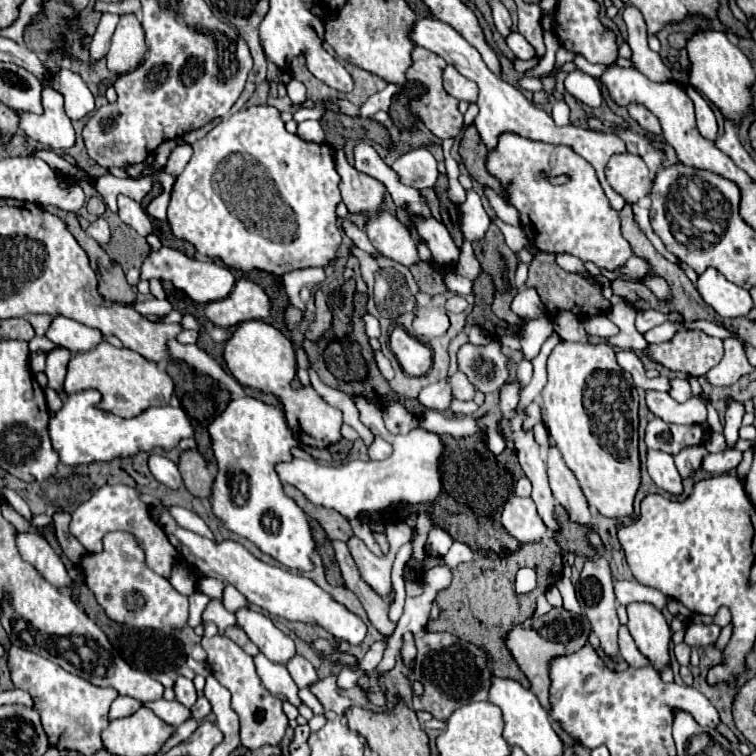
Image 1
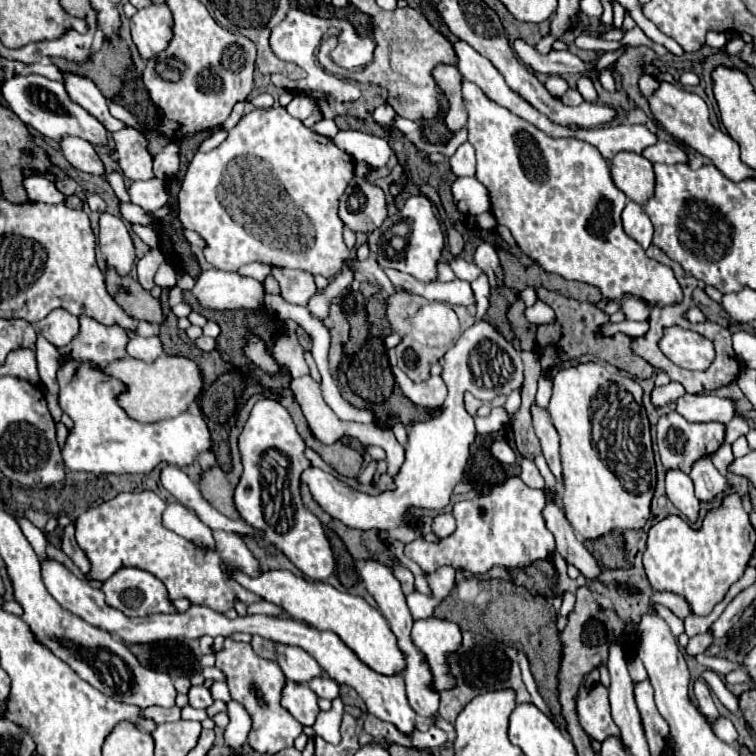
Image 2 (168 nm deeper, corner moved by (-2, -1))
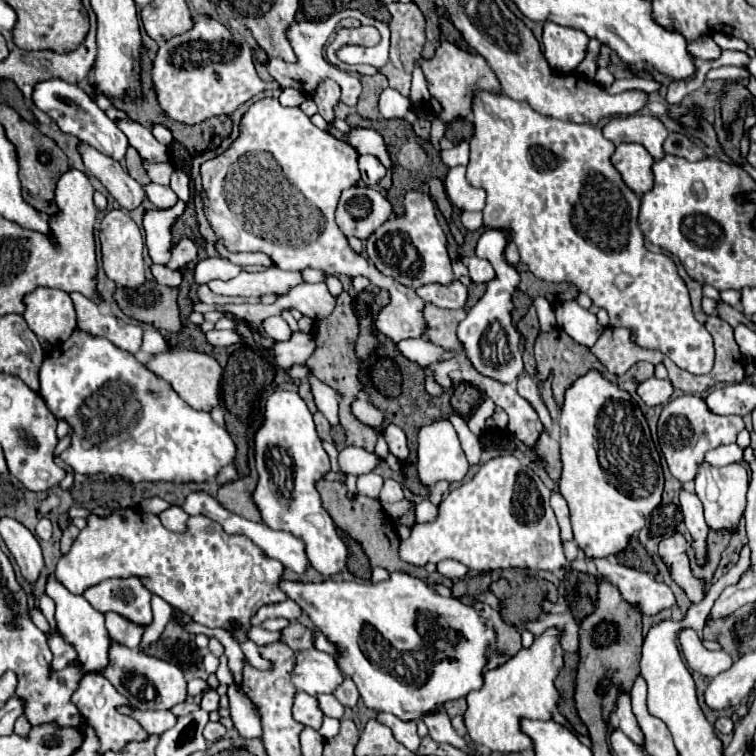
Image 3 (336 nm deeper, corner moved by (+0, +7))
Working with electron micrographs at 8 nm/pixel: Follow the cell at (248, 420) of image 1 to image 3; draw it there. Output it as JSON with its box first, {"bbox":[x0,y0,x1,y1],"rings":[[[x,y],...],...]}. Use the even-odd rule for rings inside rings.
{"bbox":[251,388,347,575],"rings":[[[277,388],[267,397],[265,421],[255,433],[255,467],[259,479],[251,499],[261,513],[261,521],[271,529],[283,529],[301,539],[309,565],[321,575],[339,573],[347,561],[347,547],[339,539],[329,513],[321,507],[315,489],[315,481],[329,471],[329,457],[317,437],[313,415],[297,393]]]}

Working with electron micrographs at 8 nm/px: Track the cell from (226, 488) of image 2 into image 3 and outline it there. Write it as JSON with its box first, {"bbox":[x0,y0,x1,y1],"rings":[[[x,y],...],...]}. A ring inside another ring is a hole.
{"bbox":[217,469,261,521],"rings":[[[251,469],[251,473],[247,477],[233,479],[229,483],[225,483],[223,487],[219,487],[217,501],[231,513],[237,513],[249,521],[259,521],[261,519],[259,511],[251,501],[255,483],[257,483],[257,473]]]}

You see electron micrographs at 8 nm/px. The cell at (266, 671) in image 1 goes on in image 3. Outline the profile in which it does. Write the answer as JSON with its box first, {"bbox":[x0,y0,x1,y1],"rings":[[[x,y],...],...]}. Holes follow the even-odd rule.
{"bbox":[293,691,323,729],"rings":[[[297,691],[295,703],[293,703],[293,717],[303,725],[319,729],[323,713],[321,713],[321,709],[317,709],[317,697]]]}

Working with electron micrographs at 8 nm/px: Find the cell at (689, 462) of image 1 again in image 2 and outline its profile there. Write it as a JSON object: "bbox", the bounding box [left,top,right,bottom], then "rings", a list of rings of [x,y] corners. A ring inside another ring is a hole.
{"bbox":[691,457,731,503],"rings":[[[703,457],[703,461],[697,461],[693,465],[691,479],[695,483],[695,495],[703,503],[711,503],[719,493],[731,491],[729,481],[715,469],[709,457]]]}

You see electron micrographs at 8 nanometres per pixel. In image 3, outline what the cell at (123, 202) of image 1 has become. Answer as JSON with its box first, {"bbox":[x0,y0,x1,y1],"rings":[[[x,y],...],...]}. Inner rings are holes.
{"bbox":[33,77,129,161],"rings":[[[53,77],[53,81],[39,81],[35,87],[33,87],[33,103],[43,111],[47,113],[55,123],[57,127],[67,133],[67,135],[75,135],[77,139],[89,143],[91,147],[95,147],[97,151],[105,153],[107,157],[115,159],[115,161],[121,161],[125,157],[125,151],[129,147],[127,143],[127,137],[123,135],[121,129],[117,129],[117,125],[91,101],[91,97],[87,93],[83,93],[77,85],[69,85],[67,81],[61,81],[57,77]]]}

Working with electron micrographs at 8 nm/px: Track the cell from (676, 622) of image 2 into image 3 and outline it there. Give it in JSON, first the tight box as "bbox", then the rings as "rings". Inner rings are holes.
{"bbox":[679,629,733,677],"rings":[[[681,629],[679,643],[689,669],[705,677],[715,677],[733,665],[733,659],[725,651],[709,651],[693,629]]]}

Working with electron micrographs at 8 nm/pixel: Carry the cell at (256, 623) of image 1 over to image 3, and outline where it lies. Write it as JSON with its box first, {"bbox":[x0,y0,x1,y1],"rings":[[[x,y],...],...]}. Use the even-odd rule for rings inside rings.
{"bbox":[293,647,341,695],"rings":[[[315,647],[297,651],[297,661],[293,667],[293,685],[299,691],[309,695],[333,693],[333,689],[341,683],[341,673],[337,661],[329,653],[321,653]]]}

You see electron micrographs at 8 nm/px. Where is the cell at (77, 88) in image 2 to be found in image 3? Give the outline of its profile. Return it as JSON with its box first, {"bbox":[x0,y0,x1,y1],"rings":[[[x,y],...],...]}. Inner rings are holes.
{"bbox":[115,119,169,163],"rings":[[[117,119],[115,125],[125,133],[125,137],[129,139],[129,145],[135,147],[143,159],[153,163],[169,161],[169,149],[153,137],[149,127],[143,127],[141,123],[131,119]]]}

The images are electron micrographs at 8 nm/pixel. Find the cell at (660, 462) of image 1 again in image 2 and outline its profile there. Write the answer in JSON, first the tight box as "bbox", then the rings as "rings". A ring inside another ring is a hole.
{"bbox":[667,471,699,521],"rings":[[[667,471],[667,497],[669,501],[691,521],[697,521],[699,515],[699,499],[693,493],[693,481],[689,475],[685,473],[675,473],[675,471]]]}

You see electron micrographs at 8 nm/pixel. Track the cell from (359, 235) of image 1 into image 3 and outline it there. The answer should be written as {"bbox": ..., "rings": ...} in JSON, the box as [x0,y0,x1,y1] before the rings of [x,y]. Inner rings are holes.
{"bbox":[415,279,467,309],"rings":[[[453,279],[449,285],[421,285],[421,289],[415,291],[425,303],[433,303],[443,309],[459,309],[467,299],[467,287],[459,279]]]}

